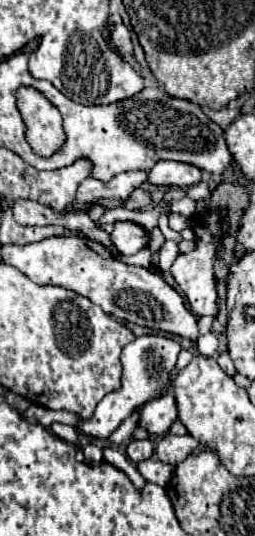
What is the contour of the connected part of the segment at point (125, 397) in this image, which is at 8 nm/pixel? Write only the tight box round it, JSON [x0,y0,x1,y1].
[24,335,182,439]

